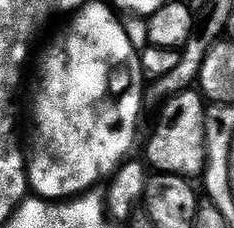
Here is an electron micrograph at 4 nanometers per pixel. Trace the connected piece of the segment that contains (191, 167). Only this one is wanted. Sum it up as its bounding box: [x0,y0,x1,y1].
[146,92,207,179]

